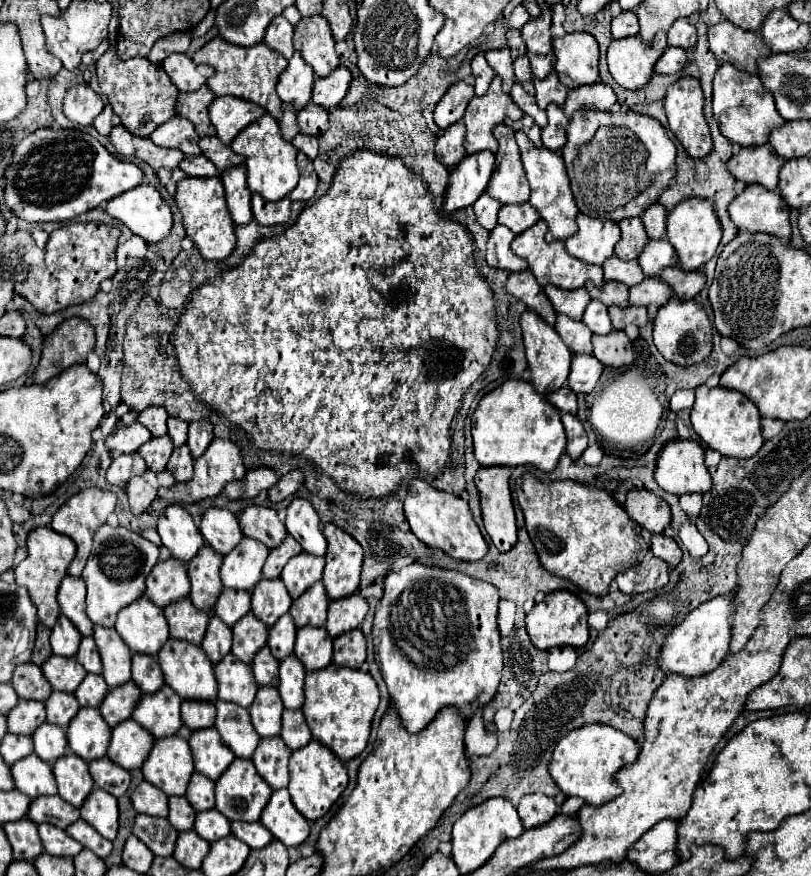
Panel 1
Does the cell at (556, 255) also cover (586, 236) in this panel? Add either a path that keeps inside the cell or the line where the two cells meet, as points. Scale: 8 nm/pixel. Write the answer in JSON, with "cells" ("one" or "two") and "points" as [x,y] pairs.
{"cells":"two","points":[[564,242],[565,249],[569,255],[591,265],[602,266]]}

